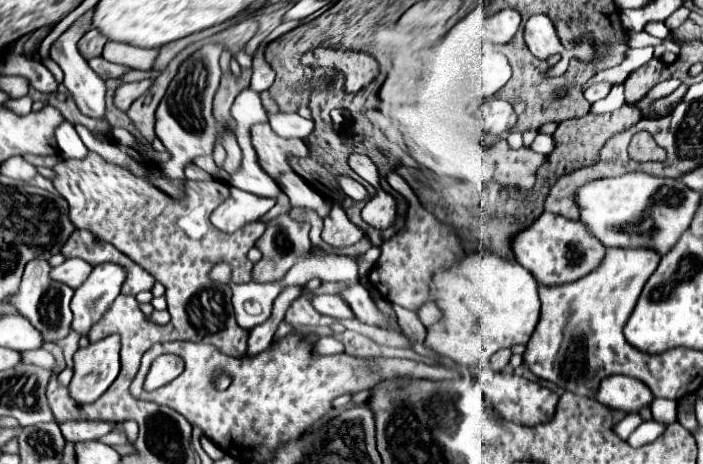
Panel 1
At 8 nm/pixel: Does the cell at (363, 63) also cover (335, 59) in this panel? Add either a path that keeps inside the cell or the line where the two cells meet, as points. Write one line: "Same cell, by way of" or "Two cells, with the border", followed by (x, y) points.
Same cell, by way of (349, 61)

